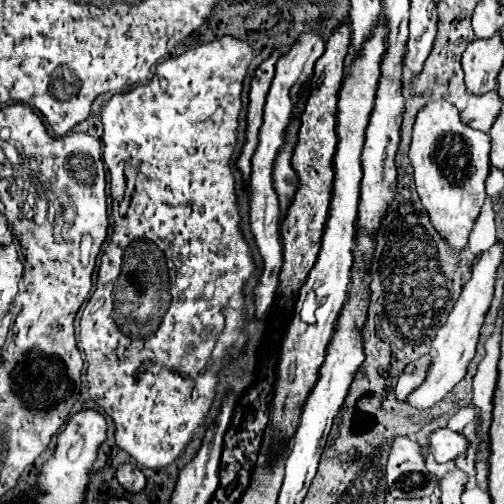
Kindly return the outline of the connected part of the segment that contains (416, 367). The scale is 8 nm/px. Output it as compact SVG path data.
M424 355L424 357L406 365L406 369L402 371L400 381L396 385L396 399L404 399L408 393L412 393L412 389L416 389L426 379L428 365L430 365L428 355Z

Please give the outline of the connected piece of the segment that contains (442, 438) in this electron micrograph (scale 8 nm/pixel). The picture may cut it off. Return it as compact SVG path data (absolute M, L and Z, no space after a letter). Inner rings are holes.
M448 427L436 429L430 435L430 455L438 461L438 463L448 463L452 459L456 459L458 455L462 455L468 447L468 441L464 435L450 431Z

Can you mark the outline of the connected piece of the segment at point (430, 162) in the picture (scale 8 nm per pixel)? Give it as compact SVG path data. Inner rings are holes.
M432 101L416 115L410 163L414 167L416 191L426 207L432 225L450 243L452 249L460 251L468 243L468 235L484 203L484 183L490 167L490 137L482 131L470 129L460 121L458 109L448 101Z

